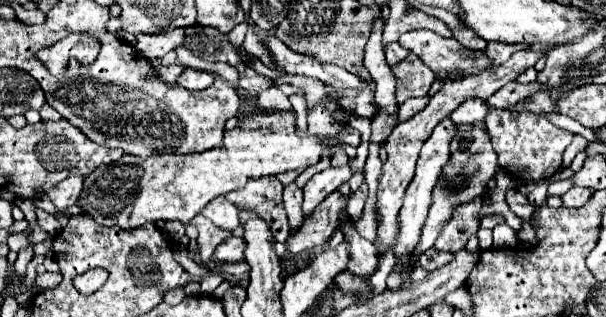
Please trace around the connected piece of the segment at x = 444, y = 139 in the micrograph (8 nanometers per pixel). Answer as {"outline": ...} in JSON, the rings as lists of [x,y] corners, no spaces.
{"outline":[[[447,115],[447,119],[443,119],[435,127],[435,131],[431,133],[431,137],[425,141],[425,145],[421,149],[421,155],[419,155],[419,161],[417,161],[415,177],[413,177],[413,181],[409,183],[409,187],[405,191],[405,201],[403,201],[403,207],[401,207],[399,215],[397,215],[397,219],[399,219],[399,231],[397,231],[397,239],[395,239],[395,245],[393,245],[393,253],[397,257],[399,275],[401,275],[403,283],[411,281],[411,273],[417,267],[415,247],[419,245],[419,235],[421,235],[423,223],[427,221],[427,211],[431,207],[431,195],[433,195],[435,183],[439,183],[439,175],[443,173],[443,167],[451,159],[449,147],[451,147],[451,139],[455,137],[455,133],[457,133],[457,127],[455,127],[455,123],[451,123],[451,117]]]}

